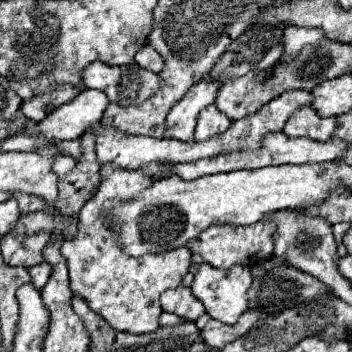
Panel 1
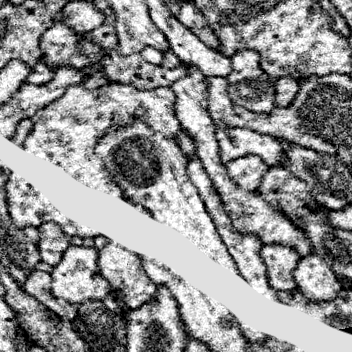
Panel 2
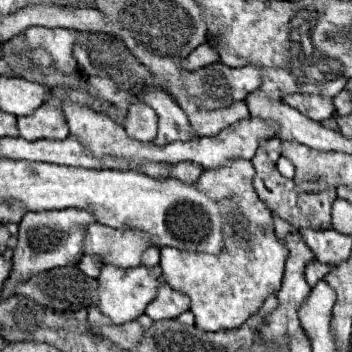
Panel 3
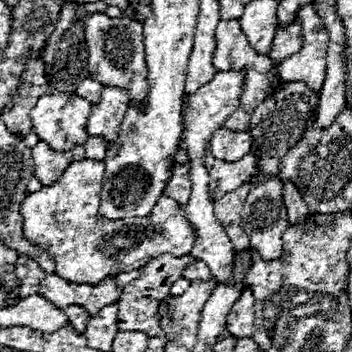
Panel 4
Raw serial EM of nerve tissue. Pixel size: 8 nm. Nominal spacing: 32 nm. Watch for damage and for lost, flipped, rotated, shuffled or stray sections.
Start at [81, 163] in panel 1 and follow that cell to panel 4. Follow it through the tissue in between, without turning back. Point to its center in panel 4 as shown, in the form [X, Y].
[138, 309]

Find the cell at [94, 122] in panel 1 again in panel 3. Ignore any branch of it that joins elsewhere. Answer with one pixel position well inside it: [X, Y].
[292, 126]

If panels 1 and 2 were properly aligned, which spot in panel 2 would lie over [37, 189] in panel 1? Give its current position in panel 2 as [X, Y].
[121, 36]

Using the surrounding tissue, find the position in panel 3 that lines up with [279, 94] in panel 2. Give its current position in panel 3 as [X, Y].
[201, 65]

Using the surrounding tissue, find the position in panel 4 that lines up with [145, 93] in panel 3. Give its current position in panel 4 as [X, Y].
[259, 148]

